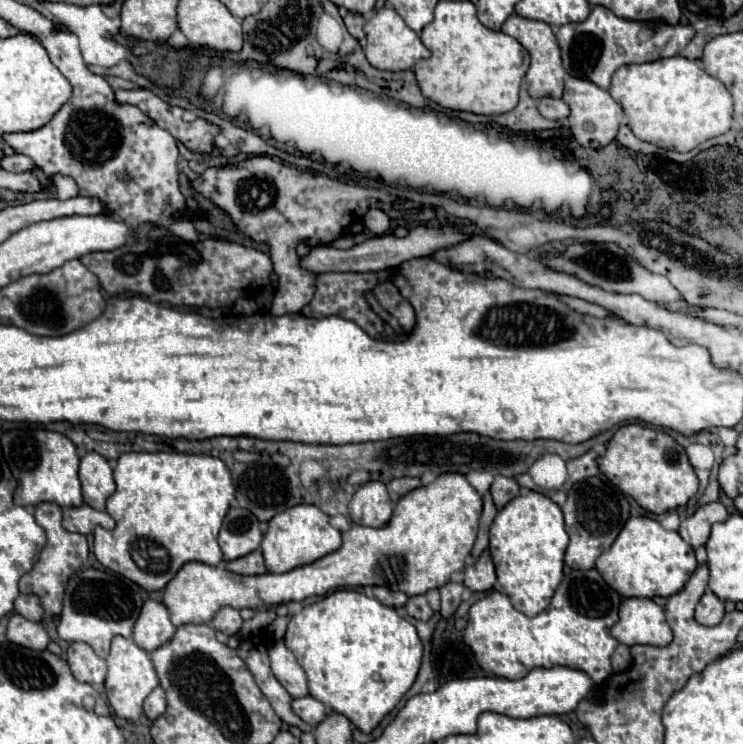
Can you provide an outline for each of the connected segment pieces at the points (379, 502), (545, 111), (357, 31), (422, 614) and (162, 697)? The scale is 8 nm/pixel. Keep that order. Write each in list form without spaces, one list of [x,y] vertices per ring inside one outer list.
[[[384,482],[362,484],[348,504],[348,512],[354,524],[362,526],[384,526],[392,516],[392,502]]]
[[[540,98],[538,110],[544,118],[550,118],[550,120],[560,120],[570,114],[570,108],[566,106],[566,102],[558,100],[558,98]]]
[[[348,12],[348,16],[344,18],[344,24],[346,24],[346,28],[348,28],[348,32],[356,38],[356,40],[364,40],[366,36],[364,36],[364,30],[362,30],[362,26],[364,26],[364,16],[362,14],[354,14],[354,12]]]
[[[422,594],[408,598],[406,612],[408,612],[412,618],[418,618],[418,620],[430,620],[430,616],[432,616],[432,608],[428,606],[426,596],[422,596]]]
[[[158,686],[150,692],[150,696],[144,700],[144,714],[148,720],[156,720],[160,714],[164,714],[166,710],[166,694],[164,690]]]

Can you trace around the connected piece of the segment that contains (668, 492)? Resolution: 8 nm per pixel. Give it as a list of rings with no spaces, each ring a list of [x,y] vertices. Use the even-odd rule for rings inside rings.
[[[626,424],[616,430],[616,434],[606,444],[606,452],[596,458],[600,472],[624,494],[632,496],[644,510],[654,514],[664,514],[668,510],[674,510],[678,506],[684,506],[696,492],[698,492],[698,476],[694,474],[694,468],[688,462],[688,456],[684,448],[668,436],[664,430],[654,430],[644,424]]]

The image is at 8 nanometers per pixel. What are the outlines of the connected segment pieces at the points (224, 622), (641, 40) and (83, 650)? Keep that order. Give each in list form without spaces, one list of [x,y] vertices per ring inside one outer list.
[[[224,606],[224,608],[220,608],[220,610],[216,612],[216,616],[212,618],[212,626],[214,626],[216,630],[232,636],[232,634],[236,634],[236,632],[240,630],[240,626],[242,626],[240,612],[238,612],[236,608],[232,608],[232,606]]]
[[[596,6],[588,20],[576,24],[564,24],[556,30],[556,40],[562,50],[564,70],[570,76],[586,78],[600,88],[610,86],[612,74],[622,64],[642,64],[666,56],[676,56],[692,38],[696,30],[692,24],[660,24],[660,22],[636,22],[618,18],[612,10]]]
[[[72,642],[68,646],[68,664],[76,680],[86,684],[102,684],[106,678],[106,660],[96,656],[96,652],[84,642]]]

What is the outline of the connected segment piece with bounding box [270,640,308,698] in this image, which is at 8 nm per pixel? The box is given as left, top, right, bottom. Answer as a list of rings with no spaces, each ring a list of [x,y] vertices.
[[[284,640],[274,642],[270,650],[270,664],[272,672],[278,678],[278,682],[290,692],[292,698],[300,698],[308,694],[308,684],[306,684],[306,674],[296,662],[294,654],[284,646]]]

